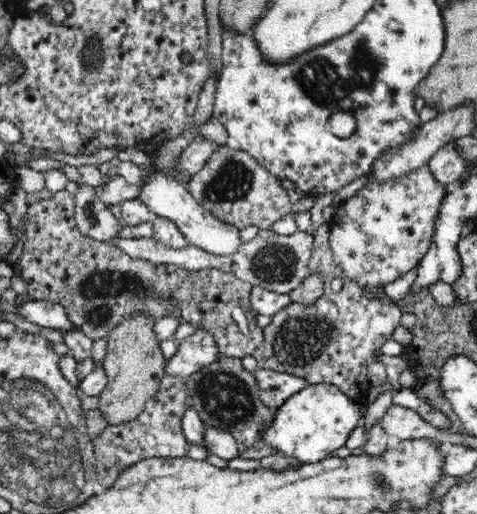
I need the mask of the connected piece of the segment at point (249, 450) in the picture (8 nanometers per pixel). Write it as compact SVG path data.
M220 355L213 363L202 367L200 374L202 376L196 388L188 388L187 406L194 407L200 414L200 418L208 425L214 425L214 427L230 432L236 439L240 458L261 460L278 453L276 449L268 447L261 439L261 432L274 420L275 408L268 407L261 401L261 390L255 375L242 366L241 359Z

